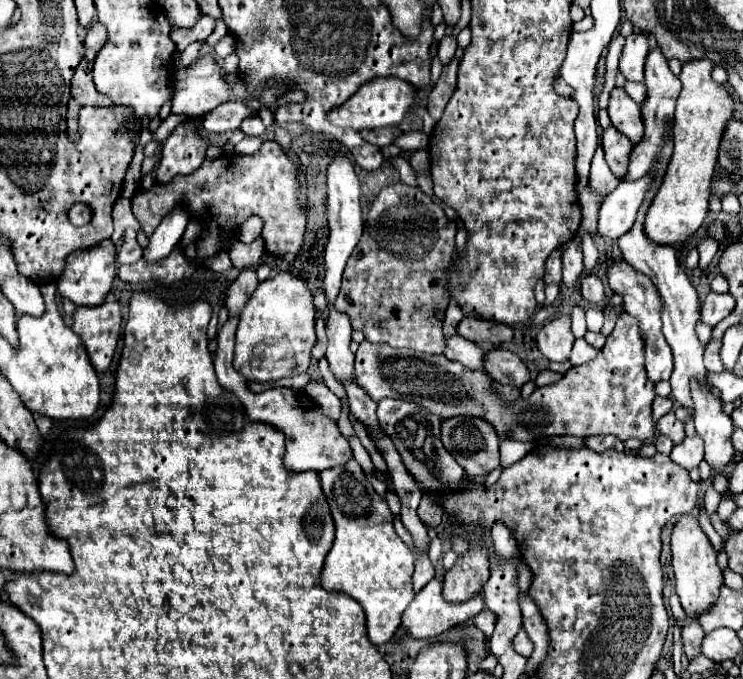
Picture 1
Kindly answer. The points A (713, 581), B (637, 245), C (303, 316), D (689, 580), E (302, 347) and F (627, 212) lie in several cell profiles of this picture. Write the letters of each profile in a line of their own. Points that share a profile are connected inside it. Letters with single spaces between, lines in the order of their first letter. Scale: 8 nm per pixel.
A D
B
C E
F

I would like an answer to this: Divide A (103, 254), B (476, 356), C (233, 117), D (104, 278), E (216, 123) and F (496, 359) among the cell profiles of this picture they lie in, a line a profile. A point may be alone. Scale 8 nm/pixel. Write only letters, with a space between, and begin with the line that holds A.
A D
B
C E
F

